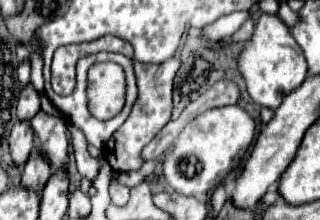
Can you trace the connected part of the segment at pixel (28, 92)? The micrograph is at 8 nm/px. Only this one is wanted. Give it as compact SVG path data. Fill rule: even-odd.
M27 84L21 90L21 96L19 96L17 118L19 120L31 120L39 110L41 110L41 106L39 106L39 92L31 84Z

